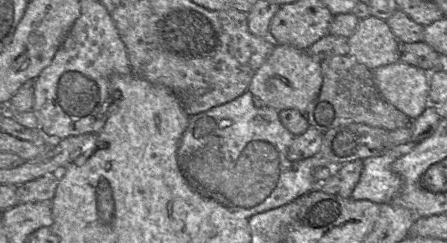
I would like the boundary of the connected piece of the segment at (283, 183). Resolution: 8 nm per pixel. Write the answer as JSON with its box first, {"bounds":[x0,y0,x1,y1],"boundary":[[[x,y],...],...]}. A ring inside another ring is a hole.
{"bounds":[177,90,339,219],"boundary":[[[247,90],[241,96],[236,99],[227,102],[225,104],[215,106],[205,112],[199,113],[197,115],[189,116],[189,121],[186,130],[184,131],[179,146],[177,150],[177,164],[182,174],[183,178],[199,195],[215,200],[221,205],[225,206],[231,211],[238,212],[242,214],[244,217],[249,219],[251,216],[265,212],[279,206],[283,206],[299,196],[313,190],[317,187],[317,183],[314,180],[313,172],[318,167],[333,167],[337,169],[339,167],[338,164],[334,164],[330,161],[325,160],[320,155],[315,155],[306,159],[292,161],[288,158],[287,152],[288,149],[294,139],[294,135],[281,123],[279,118],[279,111],[270,108],[270,107],[262,107],[257,108],[253,104],[253,95]]]}

